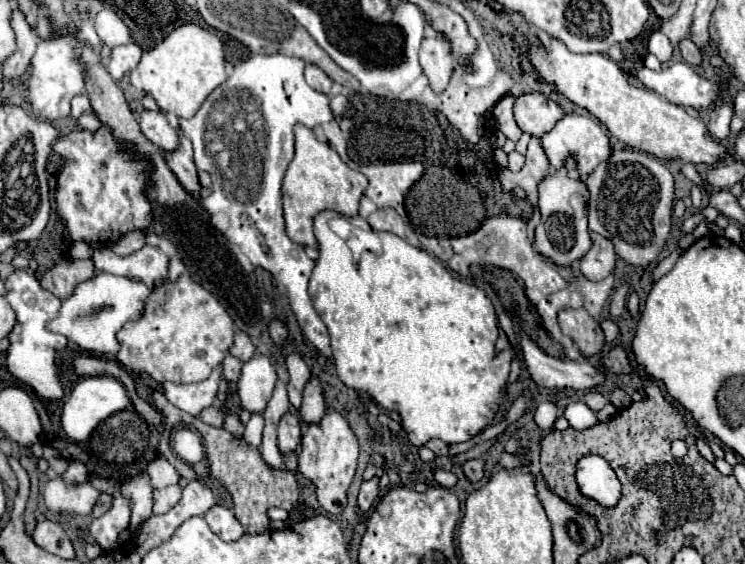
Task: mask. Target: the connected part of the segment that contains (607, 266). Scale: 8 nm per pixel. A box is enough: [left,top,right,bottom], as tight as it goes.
[581,233,615,281]

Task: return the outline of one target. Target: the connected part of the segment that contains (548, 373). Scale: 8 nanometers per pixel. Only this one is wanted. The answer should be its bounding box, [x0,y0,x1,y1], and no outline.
[519,335,605,389]

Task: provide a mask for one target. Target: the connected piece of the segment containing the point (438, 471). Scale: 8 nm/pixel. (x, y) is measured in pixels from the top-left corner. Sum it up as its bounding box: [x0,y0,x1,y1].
[433,467,459,489]

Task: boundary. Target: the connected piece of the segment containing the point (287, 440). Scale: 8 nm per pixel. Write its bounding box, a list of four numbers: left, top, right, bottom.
[279,413,301,455]

